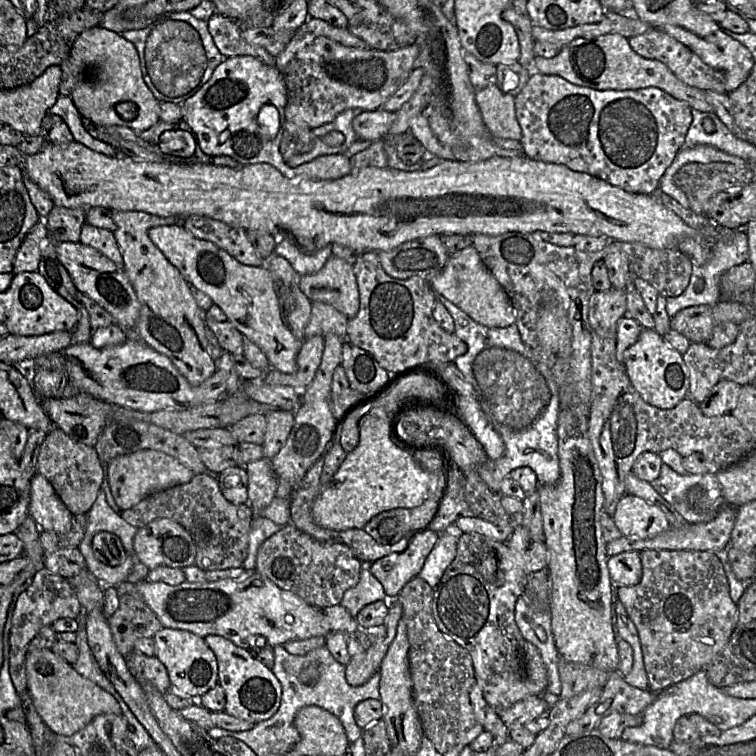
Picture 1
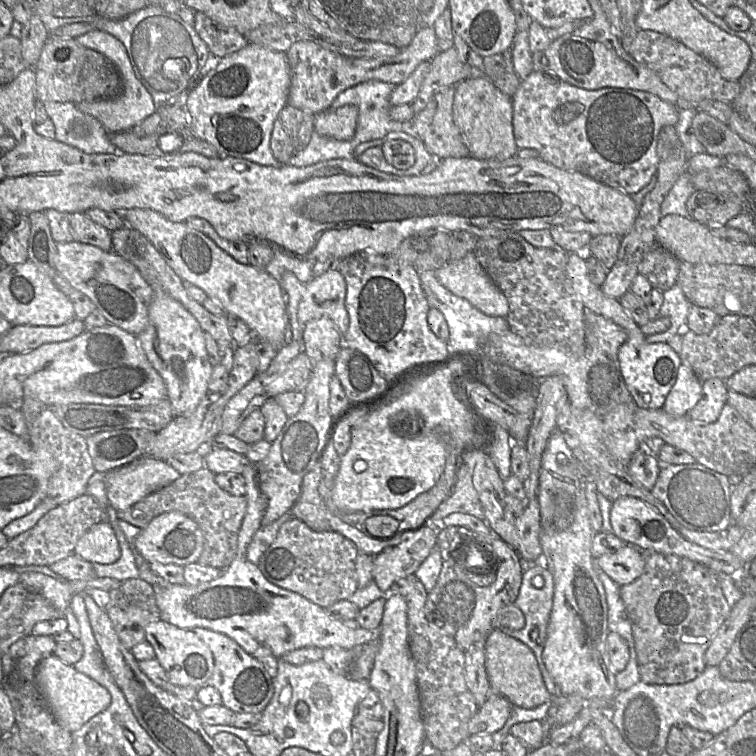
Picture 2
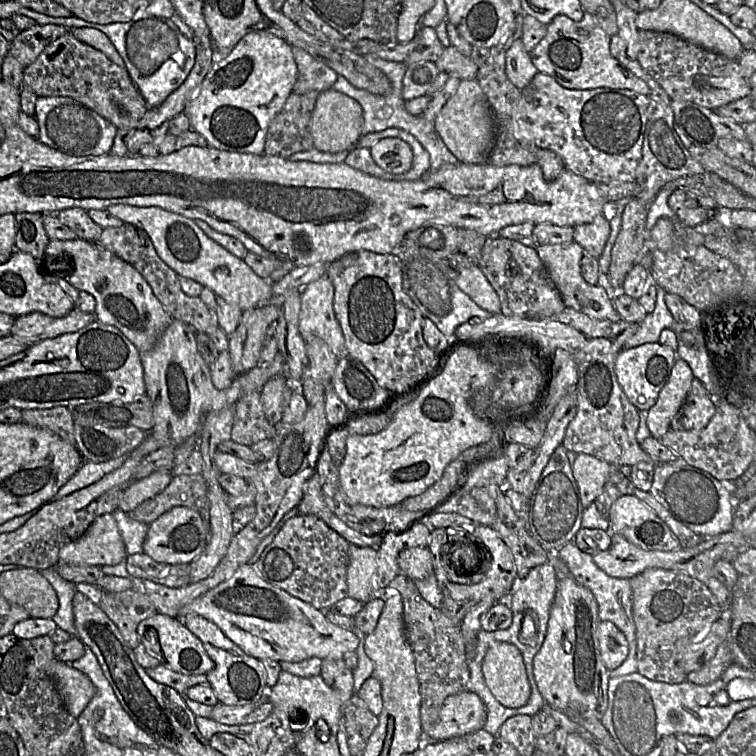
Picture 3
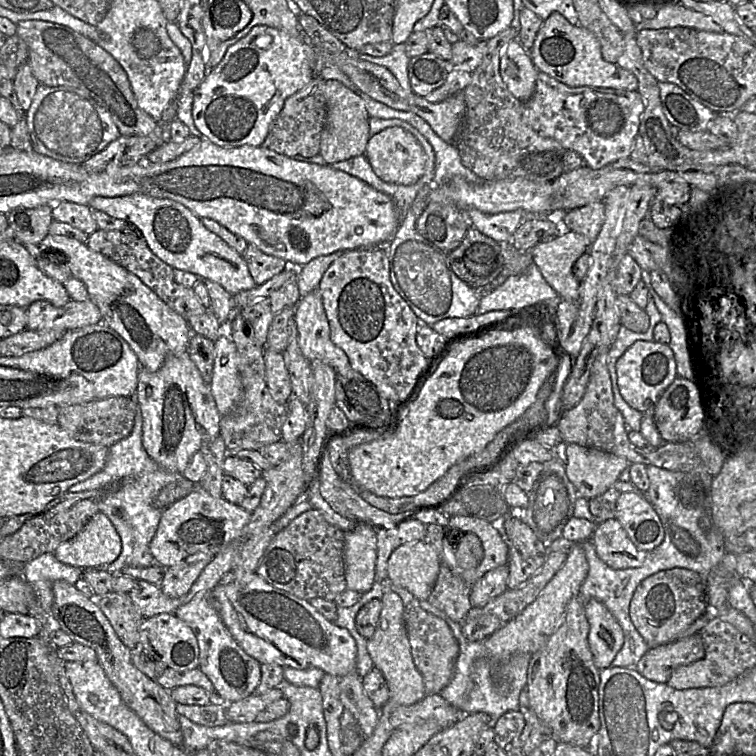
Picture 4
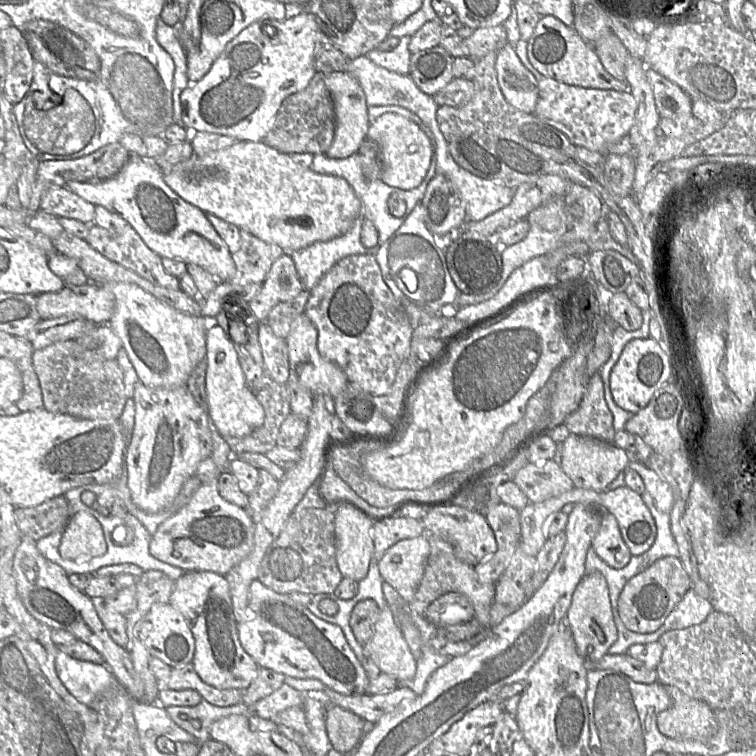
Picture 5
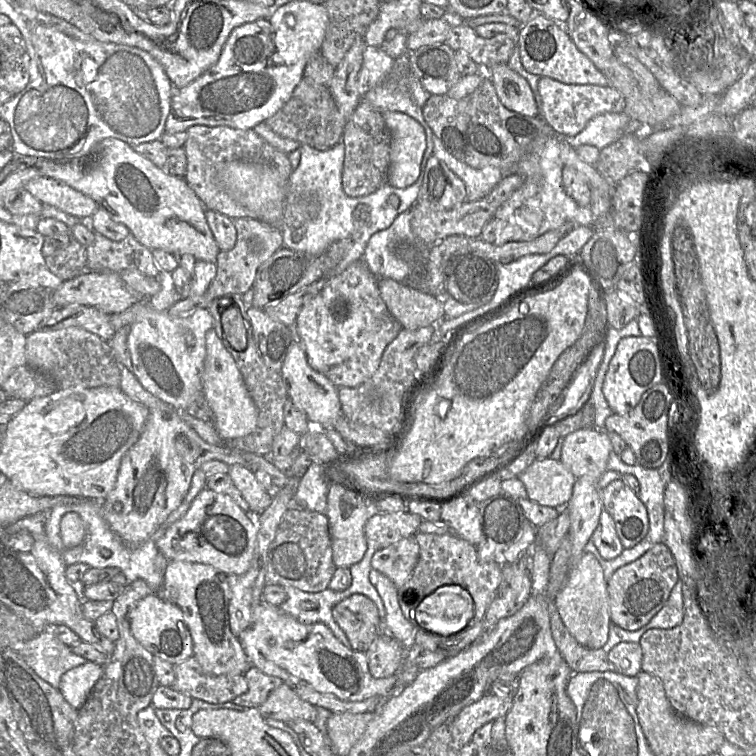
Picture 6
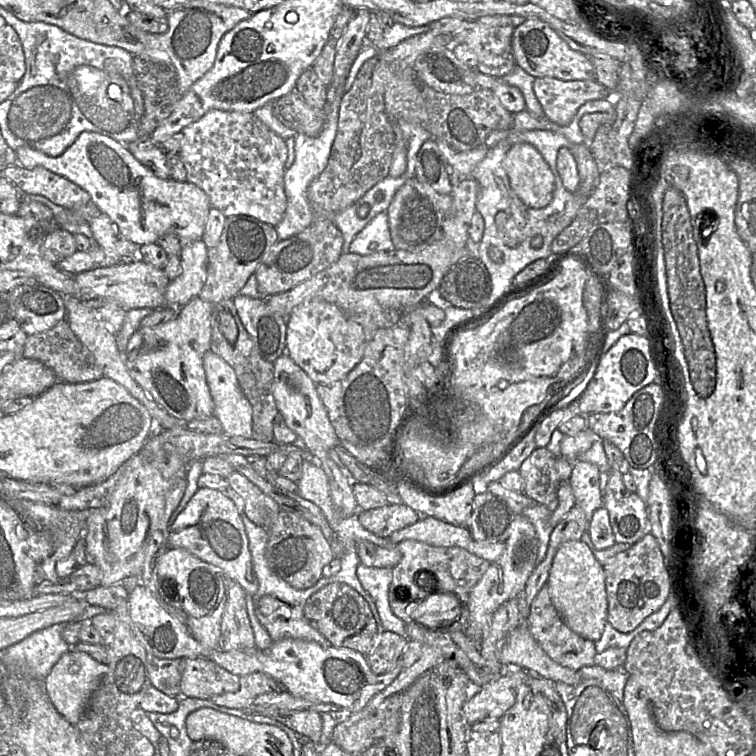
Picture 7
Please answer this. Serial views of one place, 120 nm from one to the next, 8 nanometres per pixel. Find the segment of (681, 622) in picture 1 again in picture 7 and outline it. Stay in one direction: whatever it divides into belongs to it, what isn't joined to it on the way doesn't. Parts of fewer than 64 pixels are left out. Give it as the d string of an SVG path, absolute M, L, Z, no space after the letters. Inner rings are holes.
M647 533L639 541L634 543L629 549L619 552L610 557L603 565L605 573L605 587L608 602L607 621L622 633L629 633L636 629L648 616L656 612L664 604L672 591L674 584L674 575L671 572L670 565L665 566L665 559L661 552L656 538Z

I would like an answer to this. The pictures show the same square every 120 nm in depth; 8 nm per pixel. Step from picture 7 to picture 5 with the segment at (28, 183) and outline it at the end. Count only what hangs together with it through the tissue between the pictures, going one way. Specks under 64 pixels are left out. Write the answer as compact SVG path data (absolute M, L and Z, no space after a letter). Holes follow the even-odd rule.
M52 187L45 191L40 208L56 217L76 219L88 225L93 224L95 215L95 205L66 187Z

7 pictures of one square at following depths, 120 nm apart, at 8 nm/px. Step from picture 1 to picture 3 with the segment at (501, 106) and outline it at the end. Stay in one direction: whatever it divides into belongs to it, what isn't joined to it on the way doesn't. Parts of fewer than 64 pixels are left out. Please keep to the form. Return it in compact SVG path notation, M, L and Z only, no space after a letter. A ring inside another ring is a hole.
M465 79L456 93L447 101L434 121L434 128L446 147L460 162L488 163L496 139L496 127L490 107L479 82Z

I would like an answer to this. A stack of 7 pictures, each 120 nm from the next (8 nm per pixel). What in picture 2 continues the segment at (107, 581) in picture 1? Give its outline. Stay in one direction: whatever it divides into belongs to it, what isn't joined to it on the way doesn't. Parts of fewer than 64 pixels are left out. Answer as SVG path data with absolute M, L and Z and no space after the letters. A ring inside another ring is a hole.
M109 506L109 509L107 509L107 519L110 521L119 542L121 557L113 564L92 564L97 577L113 578L123 582L128 579L139 578L140 573L137 567L136 558L128 545L125 535L117 524L116 518L117 513L115 509Z

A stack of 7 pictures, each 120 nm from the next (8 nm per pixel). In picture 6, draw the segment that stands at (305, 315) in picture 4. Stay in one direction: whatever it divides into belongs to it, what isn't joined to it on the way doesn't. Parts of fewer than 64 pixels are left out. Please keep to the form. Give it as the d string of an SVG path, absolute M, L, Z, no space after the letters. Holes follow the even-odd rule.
M295 338L289 346L280 373L286 382L288 397L307 419L323 428L334 427L334 423L343 415L338 388L309 365L304 345L298 338Z

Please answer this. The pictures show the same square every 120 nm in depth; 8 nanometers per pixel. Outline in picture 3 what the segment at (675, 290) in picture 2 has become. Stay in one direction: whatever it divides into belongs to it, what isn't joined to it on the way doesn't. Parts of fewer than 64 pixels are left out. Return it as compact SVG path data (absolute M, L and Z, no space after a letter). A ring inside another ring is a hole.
M658 287L654 311L647 314L636 333L626 340L623 349L634 348L645 343L658 343L661 332L674 327L675 320L665 303L666 294L663 288Z

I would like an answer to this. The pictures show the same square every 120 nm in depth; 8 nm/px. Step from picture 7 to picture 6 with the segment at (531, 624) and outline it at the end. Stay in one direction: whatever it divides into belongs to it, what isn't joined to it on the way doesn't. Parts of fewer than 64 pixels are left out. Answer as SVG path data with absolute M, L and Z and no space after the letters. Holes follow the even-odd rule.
M555 602L549 603L549 617L551 634L556 648L572 671L577 673L593 671L616 672L615 666L602 648L589 649L581 646L570 634L562 622Z

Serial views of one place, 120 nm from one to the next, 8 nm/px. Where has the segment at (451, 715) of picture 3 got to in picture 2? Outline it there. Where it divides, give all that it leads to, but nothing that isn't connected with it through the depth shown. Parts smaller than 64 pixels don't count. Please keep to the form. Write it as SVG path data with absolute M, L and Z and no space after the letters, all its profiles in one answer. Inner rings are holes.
M490 693L468 723L470 736L477 733L493 734L500 730L509 718L512 706L505 697Z

